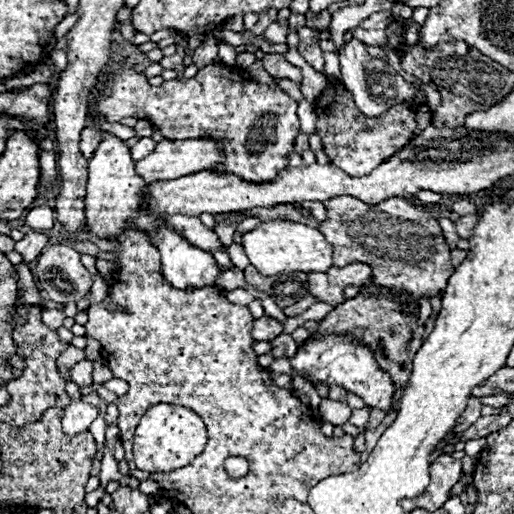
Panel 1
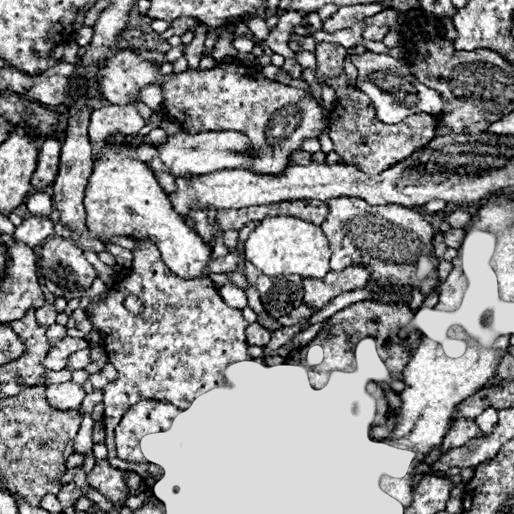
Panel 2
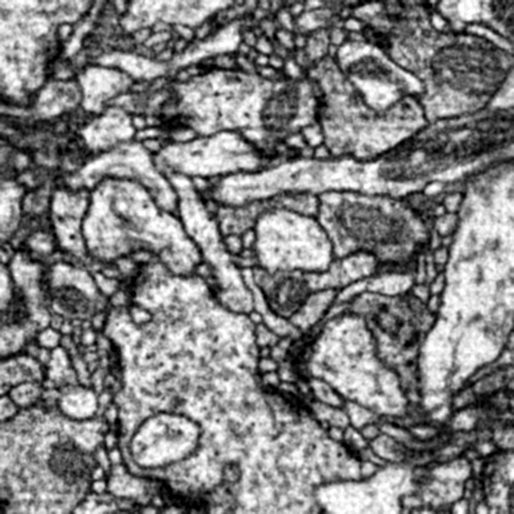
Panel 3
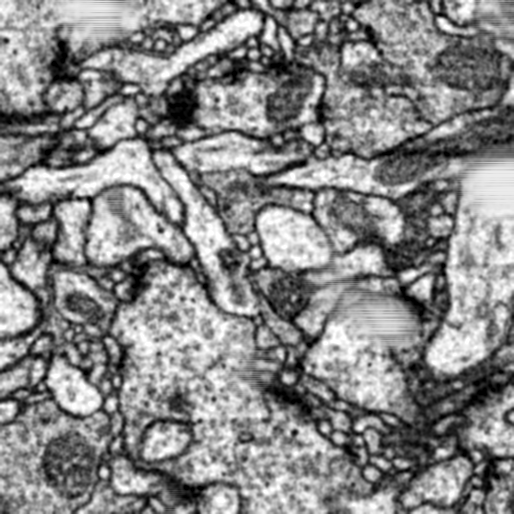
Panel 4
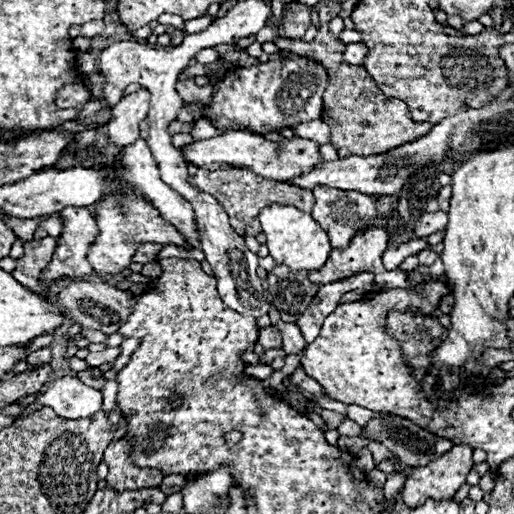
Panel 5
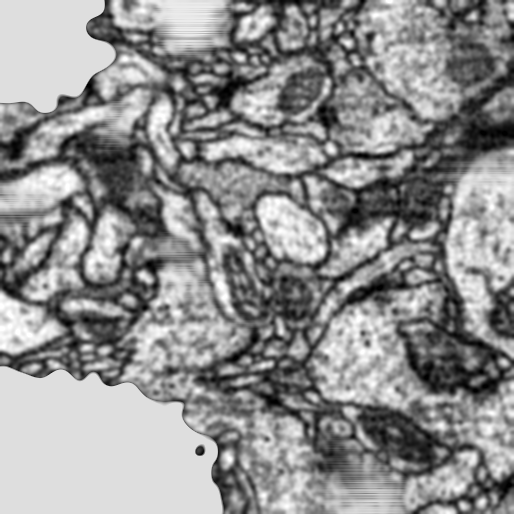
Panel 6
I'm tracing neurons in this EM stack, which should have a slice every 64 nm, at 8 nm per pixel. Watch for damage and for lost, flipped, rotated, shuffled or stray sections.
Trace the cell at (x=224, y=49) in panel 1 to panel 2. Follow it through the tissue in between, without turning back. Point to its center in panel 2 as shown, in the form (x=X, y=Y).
(x=243, y=45)

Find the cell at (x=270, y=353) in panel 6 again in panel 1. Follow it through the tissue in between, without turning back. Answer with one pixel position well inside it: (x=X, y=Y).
(x=265, y=329)

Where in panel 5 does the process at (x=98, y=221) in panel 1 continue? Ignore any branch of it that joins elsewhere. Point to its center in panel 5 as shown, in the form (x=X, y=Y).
(x=126, y=221)

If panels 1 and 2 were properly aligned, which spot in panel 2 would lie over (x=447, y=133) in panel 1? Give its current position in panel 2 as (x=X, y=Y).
(x=457, y=141)

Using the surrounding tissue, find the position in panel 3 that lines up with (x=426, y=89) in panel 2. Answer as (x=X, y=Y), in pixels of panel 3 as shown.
(x=412, y=76)

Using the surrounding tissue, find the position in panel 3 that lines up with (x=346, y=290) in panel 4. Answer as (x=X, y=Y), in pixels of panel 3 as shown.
(x=346, y=290)

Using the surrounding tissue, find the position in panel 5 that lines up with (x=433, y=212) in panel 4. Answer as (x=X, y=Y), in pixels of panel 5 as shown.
(x=431, y=207)

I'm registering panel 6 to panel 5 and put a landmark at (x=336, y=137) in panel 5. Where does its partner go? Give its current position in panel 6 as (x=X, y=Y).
(x=332, y=136)

